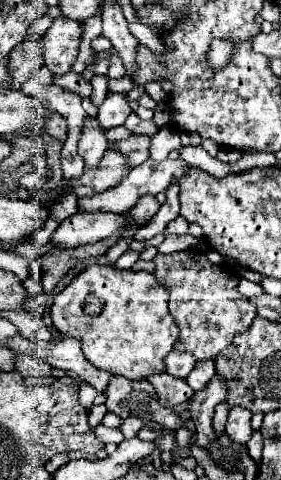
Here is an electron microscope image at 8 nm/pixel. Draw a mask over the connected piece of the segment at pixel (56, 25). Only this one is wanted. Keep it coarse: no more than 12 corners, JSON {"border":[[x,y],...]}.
{"border":[[53,19],[43,61],[65,75],[77,59],[83,25]]}

